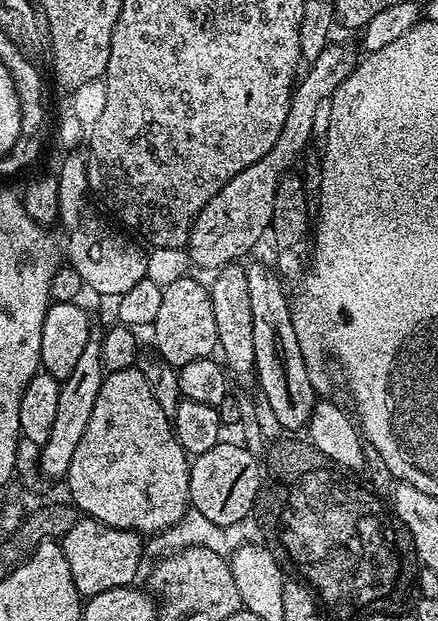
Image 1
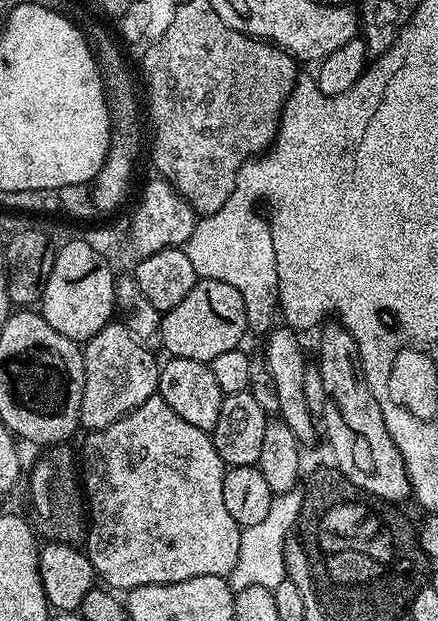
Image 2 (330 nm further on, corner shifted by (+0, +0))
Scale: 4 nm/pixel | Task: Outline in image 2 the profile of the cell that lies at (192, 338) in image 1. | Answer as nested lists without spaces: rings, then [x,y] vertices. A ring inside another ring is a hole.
[[[197,279],[196,285],[160,322],[160,342],[169,357],[196,359],[208,364],[218,354],[234,350],[245,342],[248,332],[246,306],[243,296],[226,282]]]

